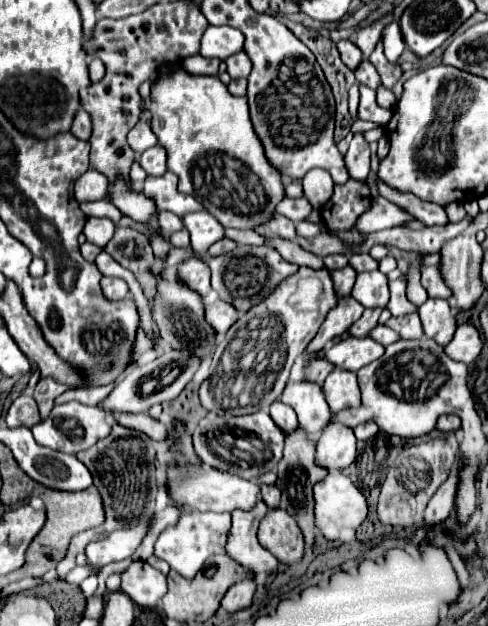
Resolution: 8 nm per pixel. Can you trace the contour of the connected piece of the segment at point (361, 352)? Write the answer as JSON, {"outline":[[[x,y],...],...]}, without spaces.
{"outline":[[[346,336],[338,340],[334,346],[324,350],[324,356],[334,364],[344,370],[358,372],[362,366],[374,362],[384,354],[384,346],[370,340],[370,338],[354,338]]]}

